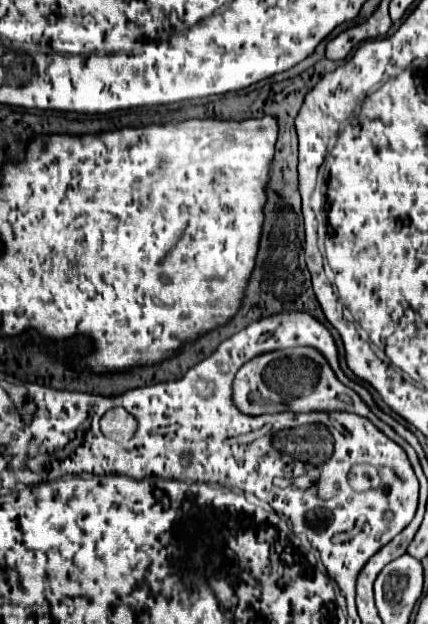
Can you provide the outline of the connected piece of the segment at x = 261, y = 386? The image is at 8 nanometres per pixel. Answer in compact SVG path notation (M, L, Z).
M295 347L285 351L271 351L247 361L233 379L233 403L245 415L263 413L313 413L313 411L347 411L369 419L371 409L361 401L361 397L337 381L325 357L311 347Z

